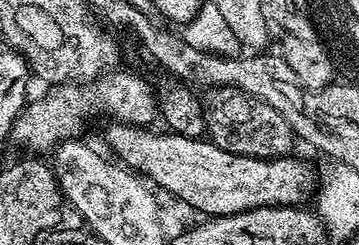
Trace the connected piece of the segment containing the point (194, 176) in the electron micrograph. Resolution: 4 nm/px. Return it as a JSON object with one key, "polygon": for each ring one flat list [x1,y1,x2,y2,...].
{"polygon":[[113,122,112,128,108,131,108,147,113,151,115,158,119,160,124,167,131,169,136,175,143,177,145,180,157,183,164,191,169,191,176,199,181,199,188,207,193,207,196,211,201,211,201,216,215,217,218,215,233,215,234,213,242,213,243,211,249,211,250,209,258,209,259,207,295,207,305,202,304,198,311,196,318,187,318,175,317,172,312,172,312,167,304,159,296,159,297,157,285,157,283,159,259,159,258,157,242,157,238,153,226,153,226,149,218,149,218,145,214,145,207,138,201,137,198,139,191,139,190,137,182,137,181,135,174,135,171,133,163,133,159,135,156,131,148,131,147,126,133,125,131,123,118,123]]}

